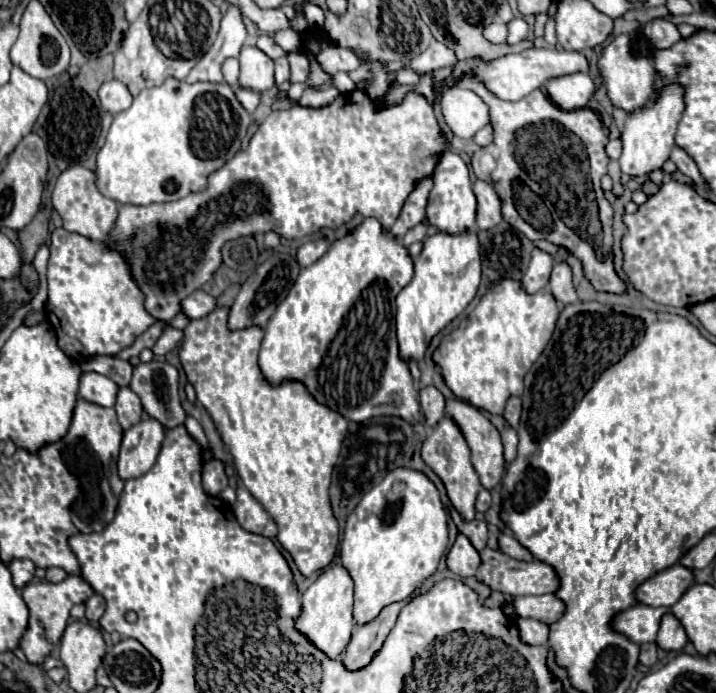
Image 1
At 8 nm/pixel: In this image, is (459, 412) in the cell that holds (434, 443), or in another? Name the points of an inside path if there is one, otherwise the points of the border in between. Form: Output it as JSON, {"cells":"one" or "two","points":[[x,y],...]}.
{"cells":"two","points":[[445,416],[449,417],[460,428],[470,448],[472,467],[478,474],[483,488]]}

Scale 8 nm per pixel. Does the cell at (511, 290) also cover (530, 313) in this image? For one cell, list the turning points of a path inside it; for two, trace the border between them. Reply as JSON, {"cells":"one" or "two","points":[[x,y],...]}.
{"cells":"one","points":[[518,302]]}

